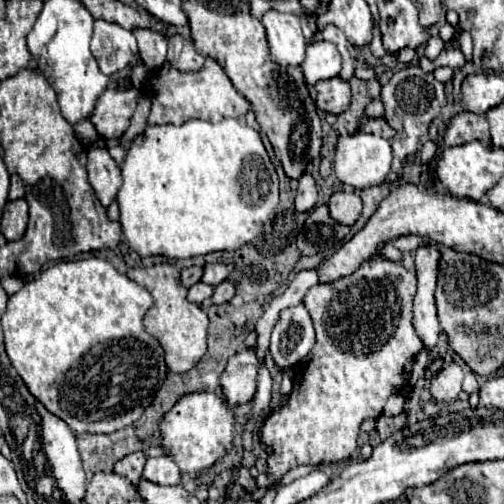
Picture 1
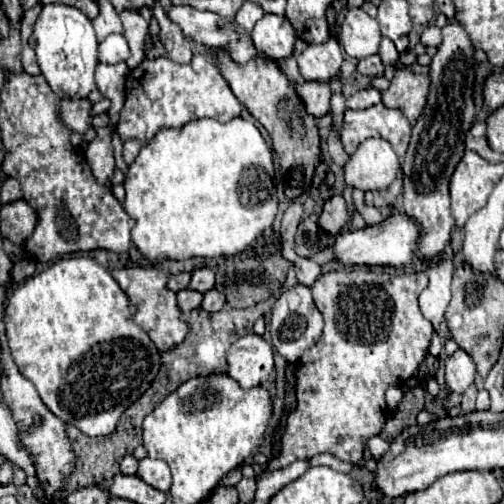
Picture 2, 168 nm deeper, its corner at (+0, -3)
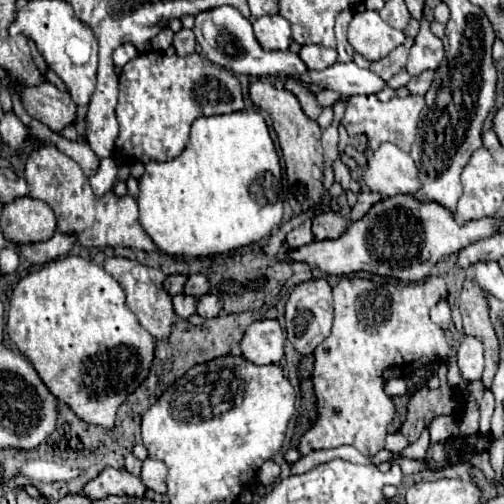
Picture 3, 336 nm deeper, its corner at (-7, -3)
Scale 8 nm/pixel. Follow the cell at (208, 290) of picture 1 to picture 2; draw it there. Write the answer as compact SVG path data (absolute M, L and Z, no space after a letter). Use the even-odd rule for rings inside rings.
M183 289L183 291L177 293L177 305L179 305L179 309L181 309L185 315L191 313L193 309L197 309L197 307L201 305L201 301L203 301L203 295L201 295L199 291Z

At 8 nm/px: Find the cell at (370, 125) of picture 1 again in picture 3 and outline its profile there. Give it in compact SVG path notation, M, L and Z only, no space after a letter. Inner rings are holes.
M352 95L348 97L348 103L346 103L346 113L342 117L342 125L346 127L348 135L354 137L354 135L366 135L368 137L368 149L366 151L358 151L354 147L346 147L346 153L360 165L364 167L366 165L366 159L372 151L378 149L380 143L384 141L390 141L394 145L398 145L402 151L408 153L412 141L416 139L416 129L418 129L418 119L420 119L420 111L424 107L424 97L418 97L418 95L408 95L408 97L394 97L386 103L378 101L376 95Z

